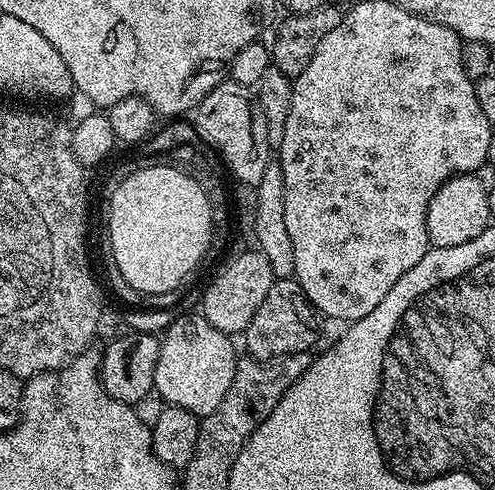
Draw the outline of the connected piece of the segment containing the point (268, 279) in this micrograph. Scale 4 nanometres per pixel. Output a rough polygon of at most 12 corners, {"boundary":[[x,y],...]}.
{"boundary":[[259,249],[236,254],[204,290],[202,313],[243,335],[274,279]]}

